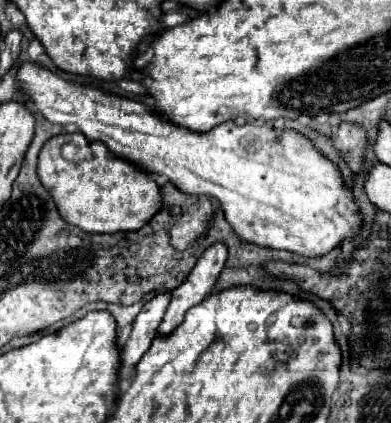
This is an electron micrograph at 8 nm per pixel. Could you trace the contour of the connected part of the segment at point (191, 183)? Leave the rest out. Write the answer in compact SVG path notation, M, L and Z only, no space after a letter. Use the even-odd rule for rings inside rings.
M21 62L17 70L17 88L29 96L35 108L51 124L75 124L89 140L101 140L117 156L145 168L147 172L167 176L181 192L215 196L223 206L227 222L231 228L235 228L241 240L251 240L259 246L291 250L303 256L323 256L331 252L335 244L341 244L345 238L351 238L361 230L361 218L353 210L353 198L343 186L339 168L321 156L299 132L277 132L265 122L247 122L241 126L219 124L205 134L197 134L163 120L141 102L115 96L95 86L67 82L59 74L35 62Z

